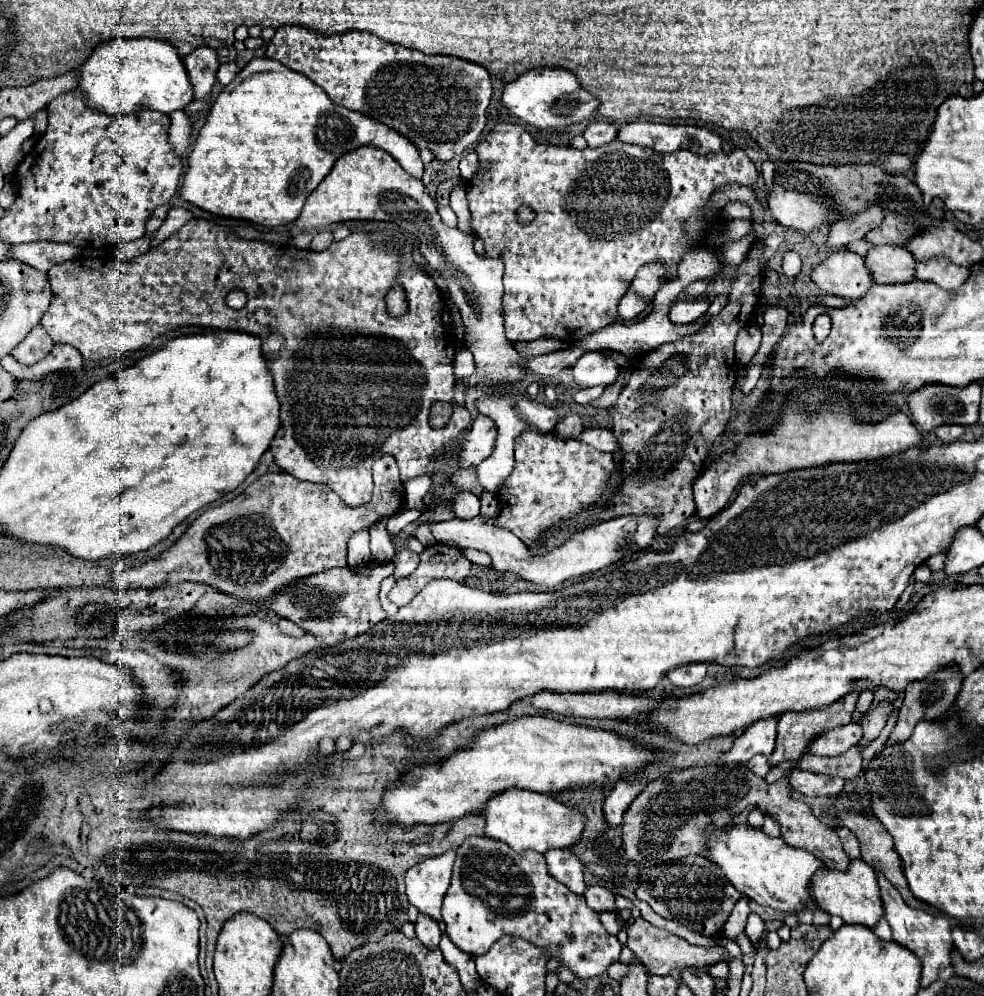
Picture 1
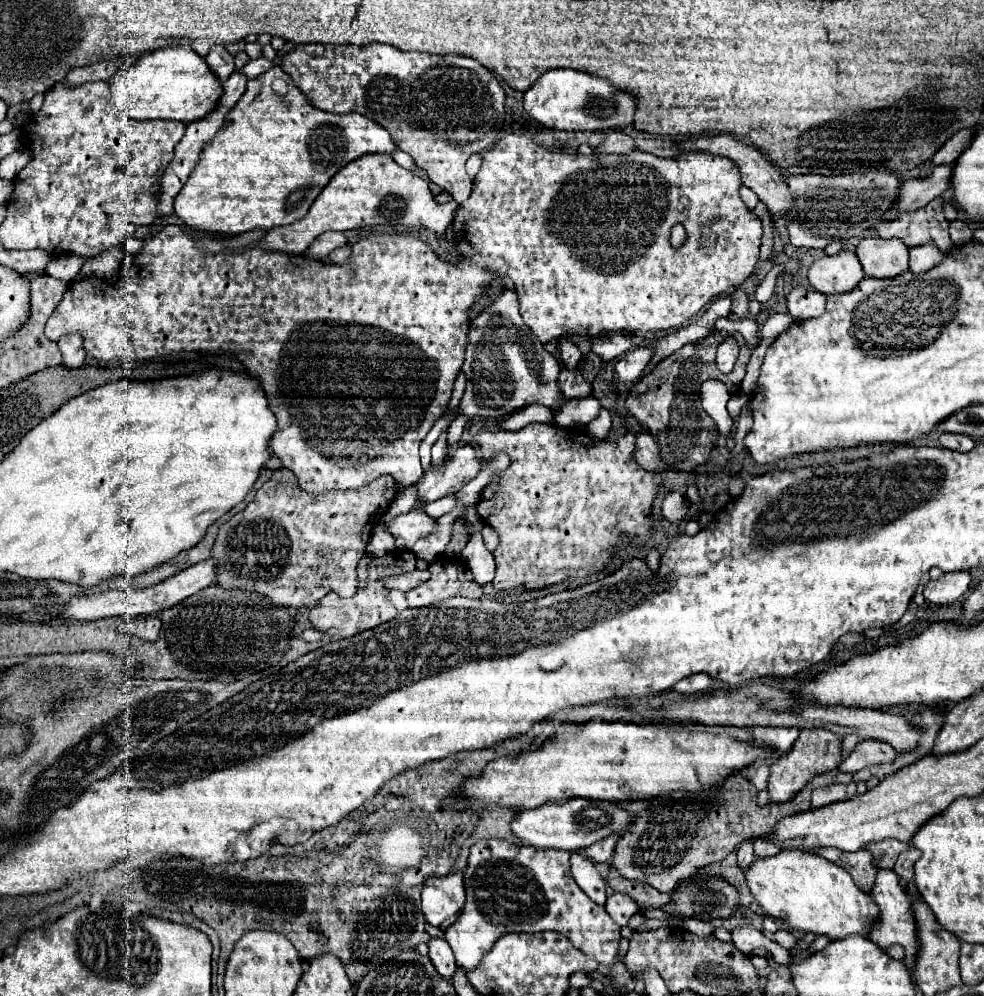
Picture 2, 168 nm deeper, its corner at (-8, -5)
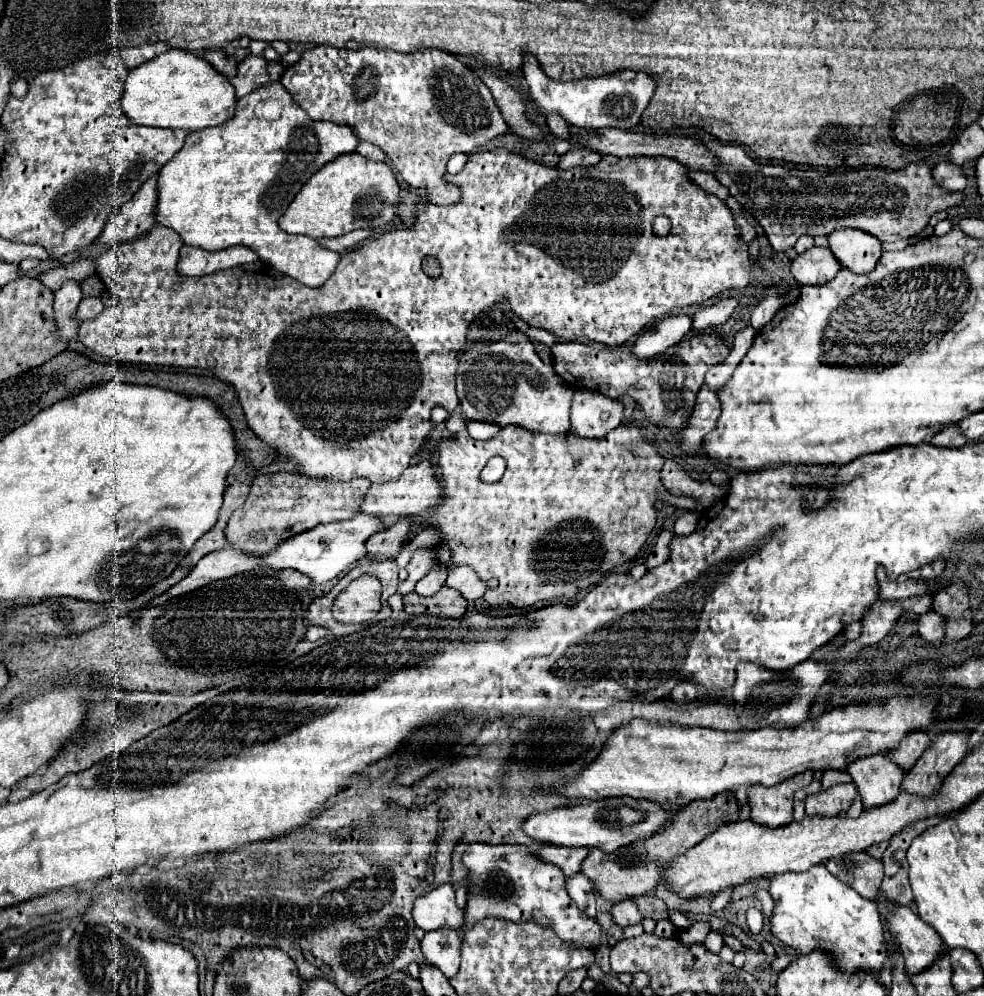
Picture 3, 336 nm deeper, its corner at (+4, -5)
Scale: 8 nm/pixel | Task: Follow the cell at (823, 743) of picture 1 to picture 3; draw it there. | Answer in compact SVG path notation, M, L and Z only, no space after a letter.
M883 754L859 758L847 764L845 770L853 776L865 808L881 806L895 800L905 774L895 762L891 762Z

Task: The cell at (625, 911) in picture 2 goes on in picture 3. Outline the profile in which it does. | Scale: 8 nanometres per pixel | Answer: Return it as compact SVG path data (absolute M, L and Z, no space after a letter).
M621 900L611 906L611 918L619 926L629 926L629 924L639 924L643 920L641 912L631 900Z

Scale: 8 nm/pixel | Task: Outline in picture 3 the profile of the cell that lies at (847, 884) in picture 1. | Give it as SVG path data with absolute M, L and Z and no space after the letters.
M879 892L879 896L877 896L875 904L877 904L879 914L881 914L883 920L887 922L887 928L891 930L893 942L899 946L897 950L903 954L905 972L907 972L909 976L913 976L913 974L923 971L927 966L931 966L933 960L937 960L937 956L939 956L941 952L945 952L945 944L943 944L943 940L939 938L939 934L937 934L929 924L925 924L917 914L913 914L909 906L891 904L881 892Z

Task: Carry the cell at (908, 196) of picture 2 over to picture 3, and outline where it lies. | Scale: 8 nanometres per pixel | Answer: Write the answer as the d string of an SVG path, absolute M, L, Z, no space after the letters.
M939 162L937 166L933 166L933 180L949 190L949 192L957 192L957 190L963 190L965 188L965 176L963 176L963 170L955 164L949 164L949 162Z

